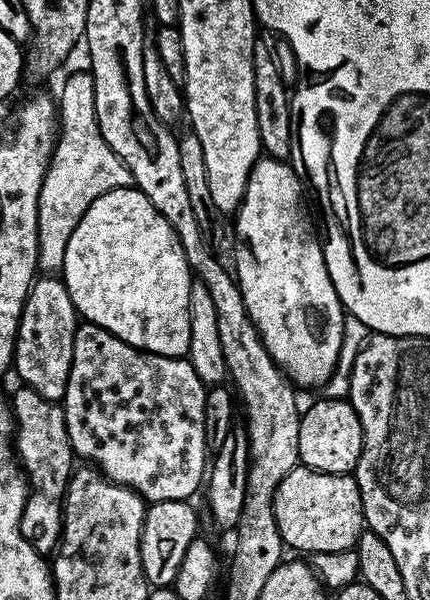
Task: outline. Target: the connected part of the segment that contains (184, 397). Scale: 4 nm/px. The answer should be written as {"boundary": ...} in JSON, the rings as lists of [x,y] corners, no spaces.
{"boundary":[[[88,323],[78,324],[75,331],[75,347],[71,355],[71,375],[67,379],[67,391],[63,402],[69,442],[74,454],[80,460],[81,457],[85,460],[82,462],[92,463],[110,481],[126,485],[128,489],[133,489],[141,497],[145,498],[146,502],[189,501],[196,495],[197,488],[200,485],[202,488],[203,482],[207,477],[207,457],[205,461],[207,450],[205,447],[205,432],[203,431],[206,392],[207,387],[199,379],[199,375],[195,375],[195,367],[191,367],[191,363],[185,357],[164,357],[163,355],[147,353],[144,349],[136,349],[127,343],[123,343],[123,339],[111,335],[111,331],[107,331],[103,327]]]}

